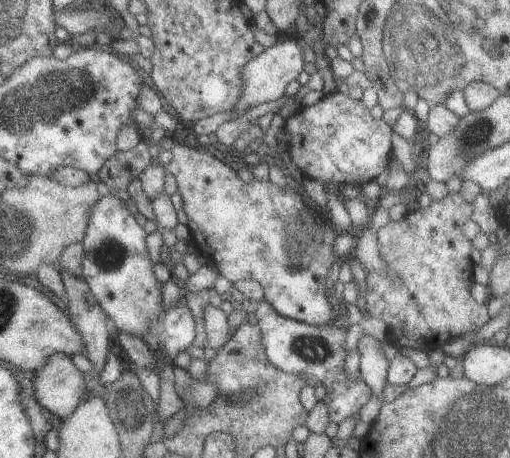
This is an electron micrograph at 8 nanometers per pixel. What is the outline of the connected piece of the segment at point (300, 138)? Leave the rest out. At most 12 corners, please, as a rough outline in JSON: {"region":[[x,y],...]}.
{"region":[[323,95],[284,121],[303,176],[364,185],[393,131],[360,100]]}

